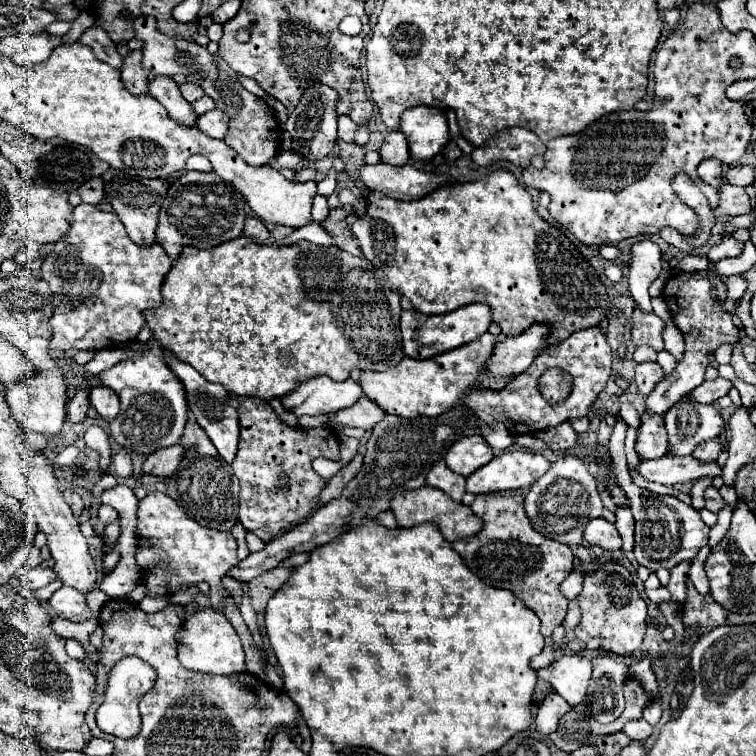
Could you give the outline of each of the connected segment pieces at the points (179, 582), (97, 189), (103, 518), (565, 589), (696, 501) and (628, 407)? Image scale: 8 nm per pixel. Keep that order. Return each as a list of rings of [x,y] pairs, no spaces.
[[[149,492],[143,500],[139,500],[137,530],[139,538],[135,560],[141,574],[141,584],[147,588],[147,596],[171,596],[179,590],[189,590],[199,582],[207,582],[211,586],[211,607],[214,610],[221,608],[221,600],[226,595],[221,576],[239,562],[235,554],[237,542],[231,532],[201,526],[163,492]]]
[[[101,178],[85,182],[79,188],[79,194],[81,194],[81,200],[87,202],[87,204],[99,204],[99,202],[103,202],[103,182],[101,182]]]
[[[101,506],[99,508],[99,522],[103,526],[107,526],[107,524],[119,524],[119,512],[115,508],[111,508],[111,506]]]
[[[573,570],[569,578],[561,582],[561,594],[567,600],[575,600],[577,594],[581,592],[581,584],[583,584],[583,570]]]
[[[705,477],[695,481],[692,490],[691,490],[691,498],[692,498],[692,506],[696,510],[701,510],[701,508],[705,508],[704,503],[704,492],[705,490],[712,485],[713,478]]]
[[[621,404],[621,408],[619,408],[619,414],[621,414],[621,418],[629,424],[629,426],[637,426],[639,424],[639,416],[637,416],[637,410],[635,410],[635,406],[633,404]]]

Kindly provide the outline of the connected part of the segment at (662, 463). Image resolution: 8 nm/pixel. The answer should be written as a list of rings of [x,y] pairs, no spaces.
[[[661,456],[655,460],[639,460],[635,468],[629,468],[629,474],[637,472],[641,478],[659,484],[677,484],[677,482],[691,482],[701,476],[719,476],[721,468],[717,462],[701,464],[693,456]]]

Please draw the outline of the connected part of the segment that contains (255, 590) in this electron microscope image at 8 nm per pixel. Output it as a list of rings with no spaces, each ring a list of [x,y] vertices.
[[[279,566],[269,572],[263,572],[259,578],[253,578],[249,582],[249,594],[253,598],[255,612],[265,612],[267,600],[279,590],[279,586],[283,586],[283,582],[289,578],[289,574],[291,574],[291,568],[283,570],[283,566]]]

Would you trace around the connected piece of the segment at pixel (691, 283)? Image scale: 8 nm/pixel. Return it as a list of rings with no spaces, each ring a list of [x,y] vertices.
[[[677,272],[667,280],[665,290],[663,290],[663,298],[673,314],[673,320],[685,338],[685,358],[677,362],[677,368],[667,378],[663,378],[645,400],[647,410],[659,416],[663,416],[687,392],[691,392],[695,386],[699,386],[705,380],[703,374],[705,374],[705,368],[709,366],[709,358],[707,358],[709,352],[715,352],[717,346],[721,344],[731,344],[739,340],[731,314],[725,312],[721,304],[715,302],[711,296],[711,288],[717,286],[717,298],[723,302],[727,298],[725,284],[721,282],[721,278],[707,278],[707,276],[697,278],[697,276],[699,274],[695,272]]]

